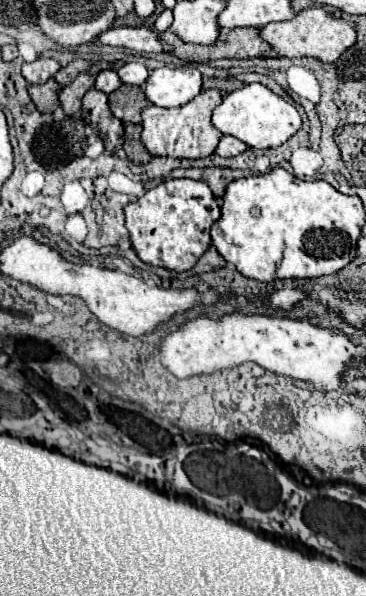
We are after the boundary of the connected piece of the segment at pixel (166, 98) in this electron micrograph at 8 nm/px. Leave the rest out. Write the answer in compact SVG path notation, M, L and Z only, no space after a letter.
M194 64L180 68L158 68L150 72L144 94L154 106L162 108L178 108L188 104L192 98L200 94L202 74Z

